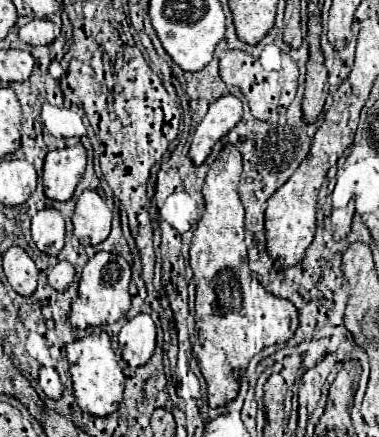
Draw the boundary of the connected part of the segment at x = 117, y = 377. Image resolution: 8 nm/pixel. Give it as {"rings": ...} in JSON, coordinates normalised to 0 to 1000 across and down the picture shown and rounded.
{"rings":[[[245,757],[219,776],[187,780],[177,789],[177,822],[182,822],[182,854],[193,867],[193,899],[203,927],[224,945],[240,945],[251,954],[282,954],[298,941],[309,941],[325,913],[330,858],[314,840],[314,826],[303,822],[288,767],[272,757]]]}

